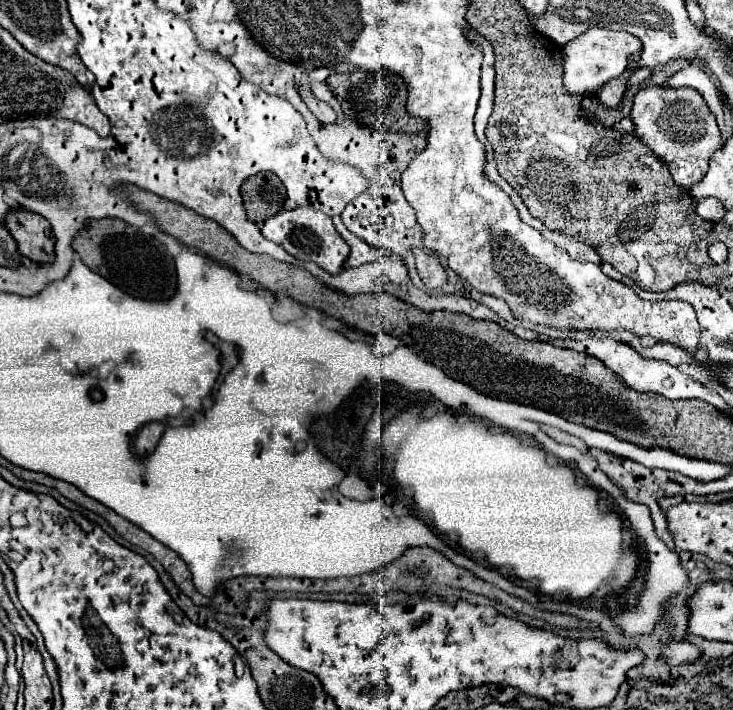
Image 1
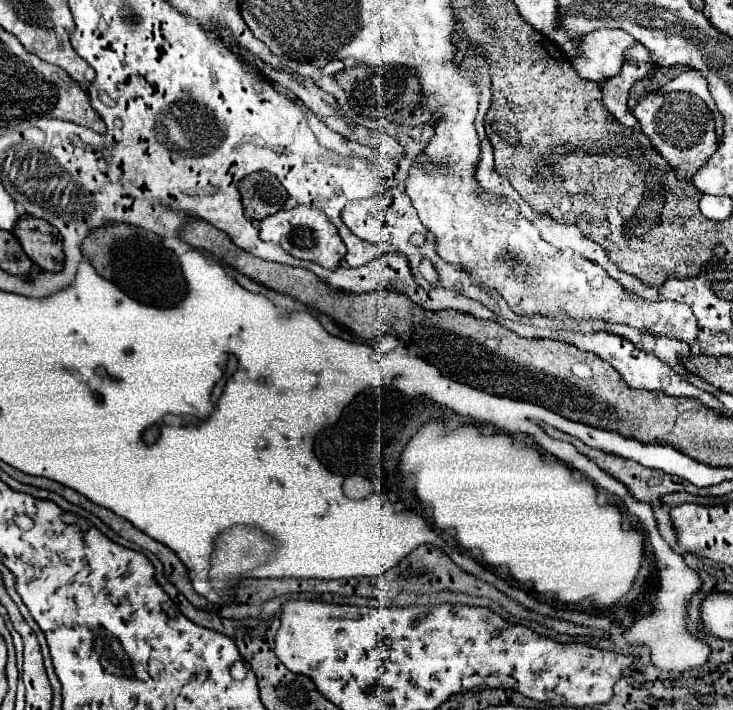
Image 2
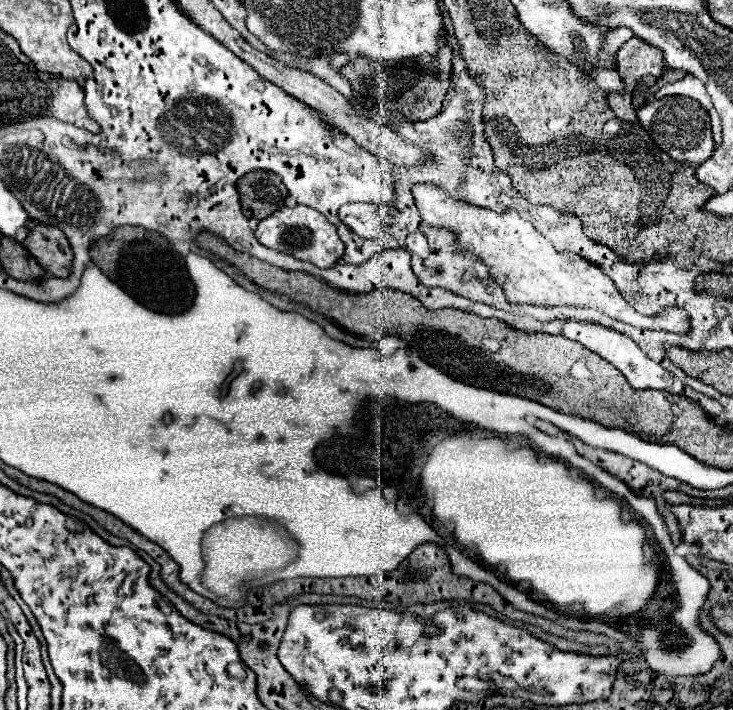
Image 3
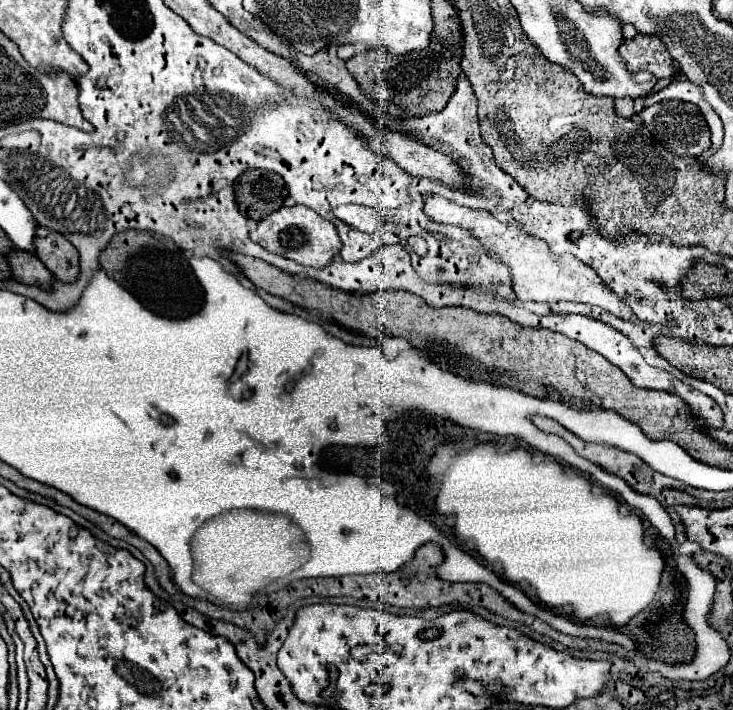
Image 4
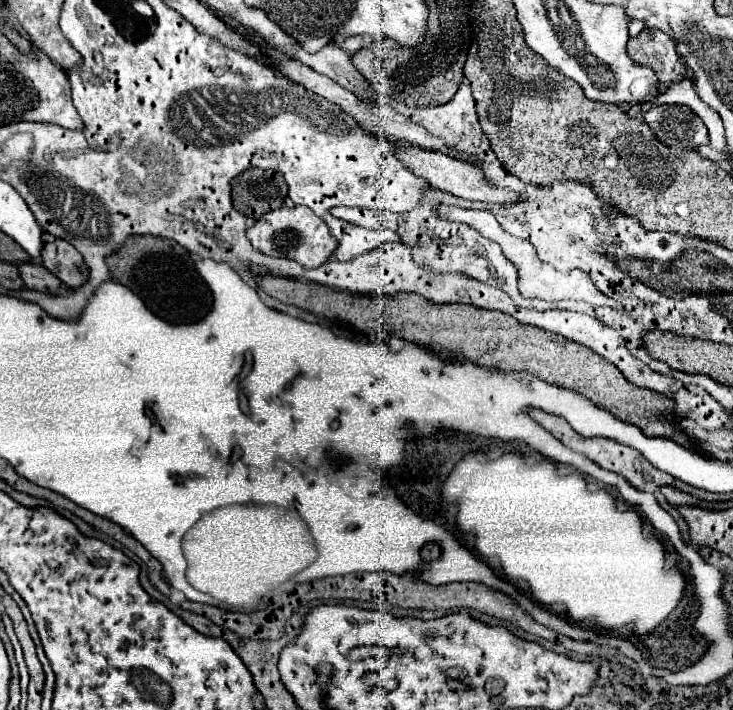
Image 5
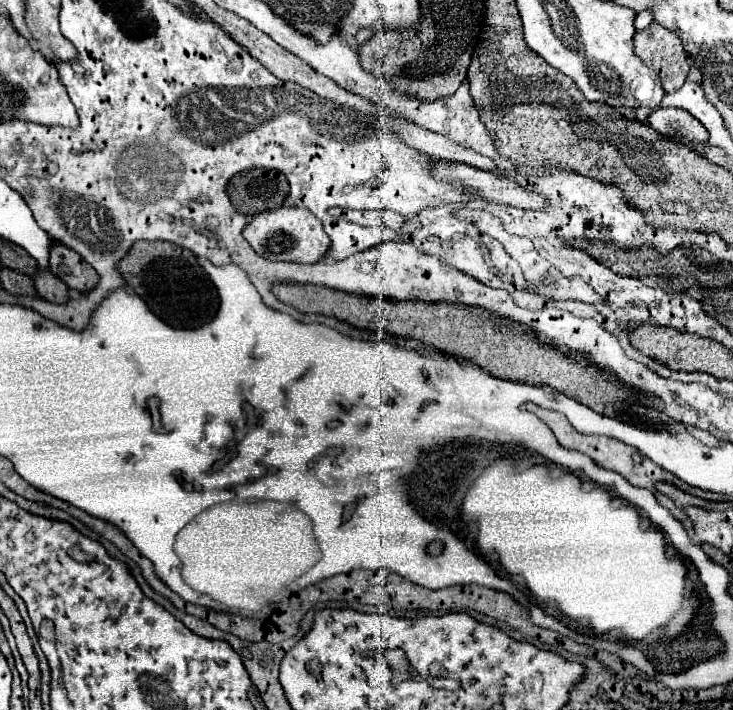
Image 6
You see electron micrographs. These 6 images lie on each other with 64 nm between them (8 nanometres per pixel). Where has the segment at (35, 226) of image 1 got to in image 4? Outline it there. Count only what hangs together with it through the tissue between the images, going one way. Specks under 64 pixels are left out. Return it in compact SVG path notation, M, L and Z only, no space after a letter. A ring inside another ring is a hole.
M48 232L48 236L36 236L34 248L36 248L36 256L52 272L56 280L62 282L76 280L78 252L60 232Z

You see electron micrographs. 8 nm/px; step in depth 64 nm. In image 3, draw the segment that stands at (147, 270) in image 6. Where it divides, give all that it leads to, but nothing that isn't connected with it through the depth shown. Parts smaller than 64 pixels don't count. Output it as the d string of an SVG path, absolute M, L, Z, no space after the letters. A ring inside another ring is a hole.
M118 226L114 232L90 246L90 256L92 262L102 272L106 272L106 276L110 276L110 280L114 280L124 292L156 312L178 314L192 304L194 286L188 278L184 260L158 232L140 230L134 226Z

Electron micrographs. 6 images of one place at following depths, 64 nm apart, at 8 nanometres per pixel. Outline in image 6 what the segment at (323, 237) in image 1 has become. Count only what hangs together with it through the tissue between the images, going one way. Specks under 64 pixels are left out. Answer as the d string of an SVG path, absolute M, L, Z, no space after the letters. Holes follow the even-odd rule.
M278 208L258 214L246 228L244 238L254 248L254 252L268 260L292 260L300 264L316 264L326 256L330 248L330 238L326 236L320 220L306 208Z

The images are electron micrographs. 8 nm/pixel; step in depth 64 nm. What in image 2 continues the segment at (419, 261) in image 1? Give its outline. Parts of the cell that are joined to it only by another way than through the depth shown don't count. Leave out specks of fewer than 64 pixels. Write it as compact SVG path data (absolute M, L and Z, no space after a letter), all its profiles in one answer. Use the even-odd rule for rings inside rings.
M424 258L424 260L420 262L420 272L422 272L422 276L424 276L432 286L438 284L438 270L434 268L434 264L432 264L428 258Z

